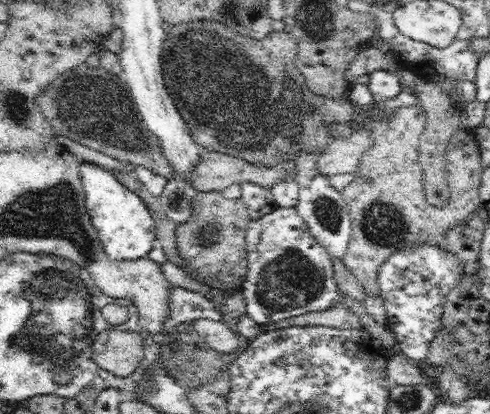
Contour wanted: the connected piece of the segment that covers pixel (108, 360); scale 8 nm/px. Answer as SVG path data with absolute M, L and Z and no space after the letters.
M106 329L93 342L93 359L114 375L129 375L143 360L144 345L138 332Z

